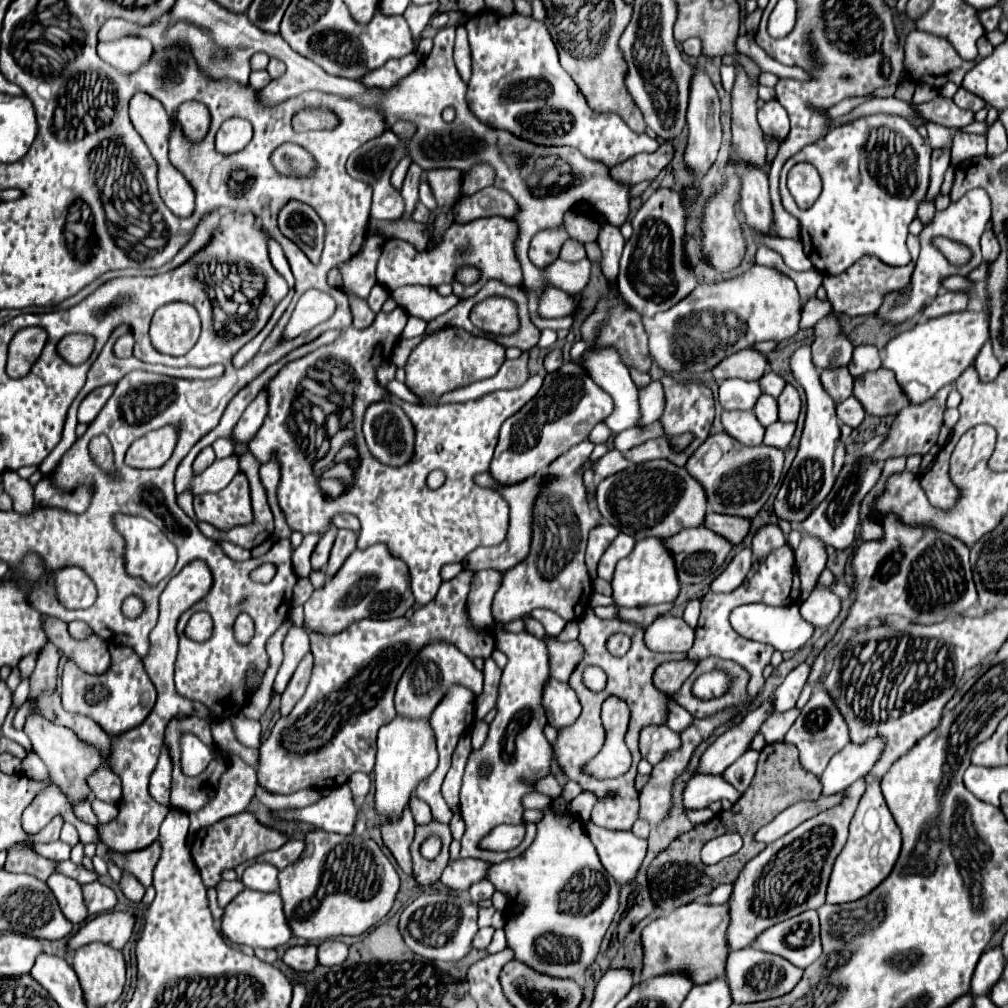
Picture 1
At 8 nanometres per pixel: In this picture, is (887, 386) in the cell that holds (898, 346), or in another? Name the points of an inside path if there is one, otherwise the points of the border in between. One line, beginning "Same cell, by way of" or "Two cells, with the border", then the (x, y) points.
Two cells, with the border (881, 367), (887, 369), (887, 371), (892, 371), (894, 373), (895, 379), (898, 381), (899, 387), (902, 388), (903, 395), (906, 395), (908, 404)

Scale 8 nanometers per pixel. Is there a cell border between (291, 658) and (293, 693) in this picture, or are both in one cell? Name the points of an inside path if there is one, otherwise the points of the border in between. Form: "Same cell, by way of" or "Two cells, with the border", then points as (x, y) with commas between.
Two cells, with the border (281, 695), (288, 687), (298, 664), (311, 653)

